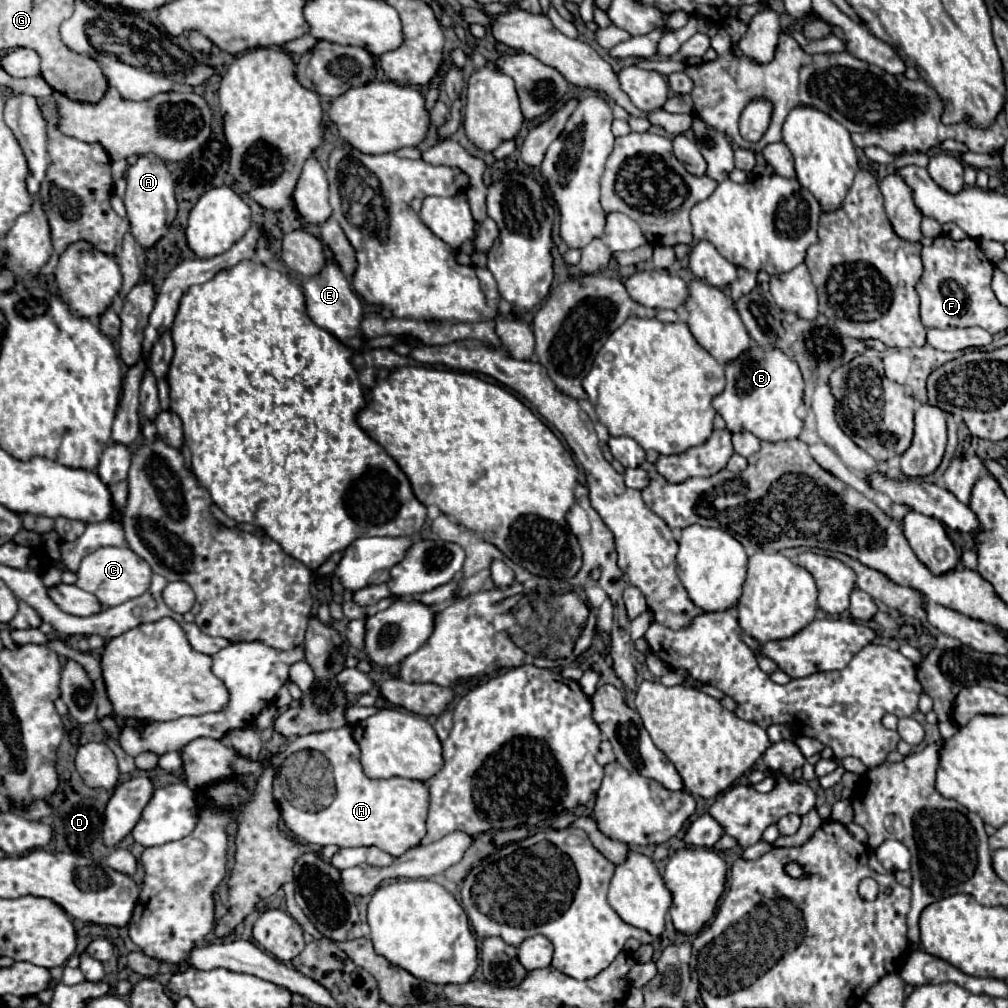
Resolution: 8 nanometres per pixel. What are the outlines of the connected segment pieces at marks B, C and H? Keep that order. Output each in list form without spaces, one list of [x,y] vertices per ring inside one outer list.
[[[750,342],[748,350],[742,352],[738,358],[724,362],[726,370],[726,388],[722,394],[714,396],[712,406],[714,410],[724,418],[726,428],[730,432],[752,432],[760,440],[790,440],[798,438],[802,432],[802,418],[798,416],[798,408],[804,404],[804,378],[800,372],[800,366],[796,360],[788,356],[790,352],[776,346],[776,344],[760,344],[760,342]]]
[[[112,546],[112,548],[98,548],[96,552],[88,554],[80,568],[78,568],[78,582],[76,586],[94,594],[102,606],[118,606],[130,598],[140,596],[142,592],[148,590],[150,586],[150,566],[146,564],[146,560],[142,560],[140,556],[136,556],[134,552],[130,552],[128,546]]]
[[[350,728],[294,738],[292,742],[288,742],[288,748],[284,752],[270,758],[270,764],[280,767],[288,756],[292,756],[298,750],[318,750],[330,760],[336,778],[336,798],[330,804],[330,808],[322,812],[304,812],[298,810],[288,800],[282,800],[282,794],[278,794],[276,802],[280,806],[282,818],[296,836],[320,846],[328,844],[336,844],[342,848],[378,846],[380,850],[392,856],[402,856],[406,850],[418,846],[420,840],[426,836],[426,816],[430,800],[426,784],[406,778],[390,778],[390,780],[366,778],[356,758],[356,742],[352,738]]]

